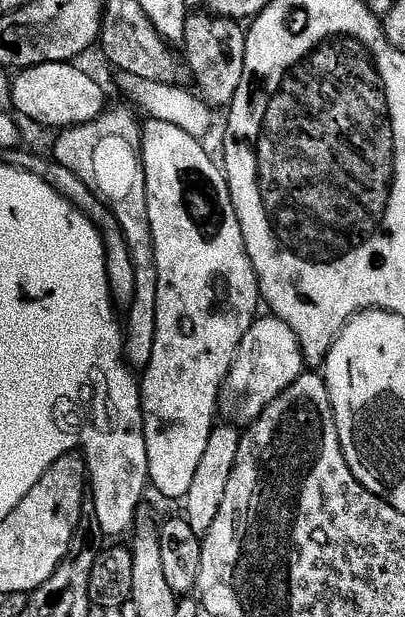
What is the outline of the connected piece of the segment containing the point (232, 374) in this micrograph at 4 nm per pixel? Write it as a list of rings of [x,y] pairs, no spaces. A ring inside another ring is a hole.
[[[260,316],[245,331],[245,339],[241,339],[227,378],[219,388],[218,416],[235,425],[258,422],[262,418],[259,416],[266,414],[271,404],[305,372],[303,352],[293,329],[280,317],[266,316]]]

